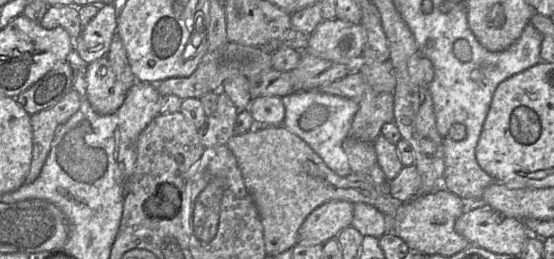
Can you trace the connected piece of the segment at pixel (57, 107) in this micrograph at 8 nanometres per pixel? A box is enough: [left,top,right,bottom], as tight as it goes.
[25,89,80,183]

